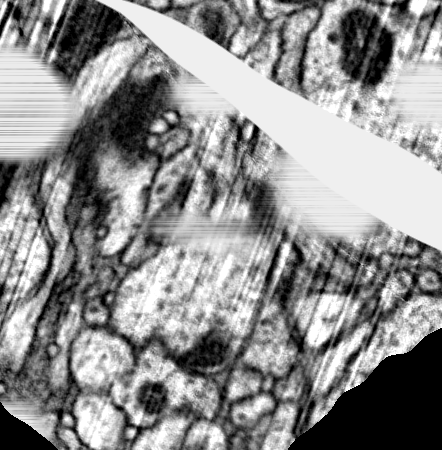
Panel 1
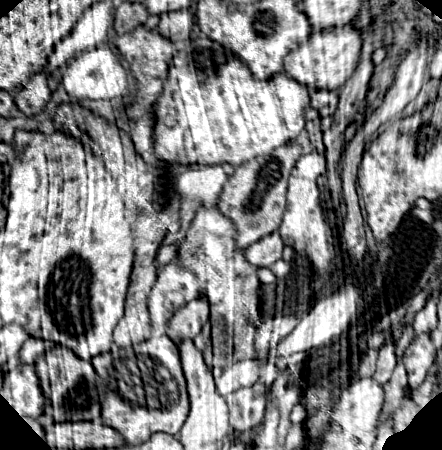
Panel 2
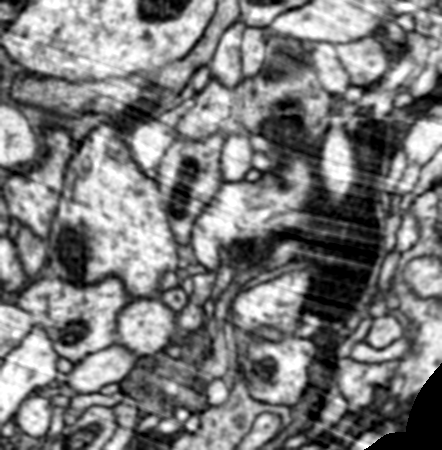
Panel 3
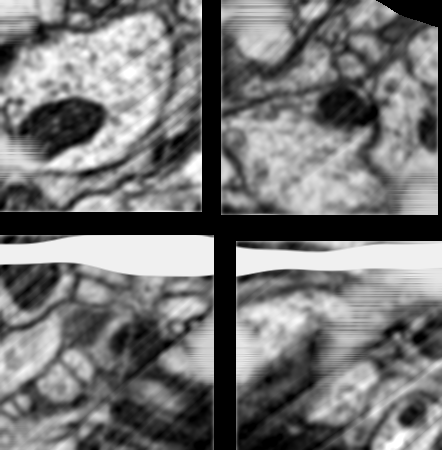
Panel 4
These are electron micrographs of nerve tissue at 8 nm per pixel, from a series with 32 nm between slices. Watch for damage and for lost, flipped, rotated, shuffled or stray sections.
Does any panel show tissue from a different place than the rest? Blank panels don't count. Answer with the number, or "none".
none

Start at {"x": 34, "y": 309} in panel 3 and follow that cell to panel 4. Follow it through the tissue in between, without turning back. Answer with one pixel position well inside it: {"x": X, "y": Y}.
{"x": 418, "y": 137}

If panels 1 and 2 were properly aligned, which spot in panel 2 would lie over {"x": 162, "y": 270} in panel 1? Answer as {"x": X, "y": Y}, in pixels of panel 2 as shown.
{"x": 265, "y": 132}

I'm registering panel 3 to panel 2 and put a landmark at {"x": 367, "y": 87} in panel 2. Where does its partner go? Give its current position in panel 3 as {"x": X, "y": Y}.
{"x": 190, "y": 335}

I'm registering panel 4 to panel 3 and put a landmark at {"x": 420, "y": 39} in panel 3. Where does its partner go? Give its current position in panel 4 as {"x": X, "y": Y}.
{"x": 20, "y": 426}

